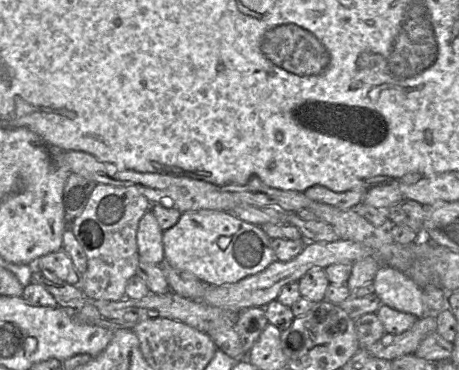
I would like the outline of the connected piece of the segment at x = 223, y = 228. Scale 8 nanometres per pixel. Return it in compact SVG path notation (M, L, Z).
M206 209L181 214L178 222L162 235L164 260L173 268L192 273L210 286L235 283L264 270L275 261L270 241L260 226L244 222L231 212Z

